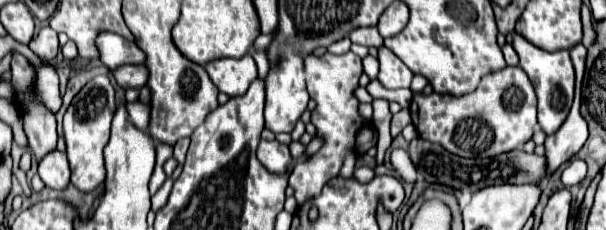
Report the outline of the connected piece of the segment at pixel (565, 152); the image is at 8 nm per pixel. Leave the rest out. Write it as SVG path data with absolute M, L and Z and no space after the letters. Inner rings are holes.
M576 97L572 103L572 113L564 121L564 125L546 139L546 159L550 173L554 173L562 163L574 157L574 153L578 153L586 143L588 125L580 113L580 103L580 97Z

